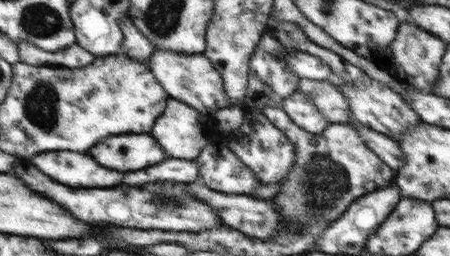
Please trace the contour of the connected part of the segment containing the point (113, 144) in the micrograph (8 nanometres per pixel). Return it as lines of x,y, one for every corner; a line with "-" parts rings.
114,135
88,151
90,157
116,171
138,171
166,159
164,149
150,135

